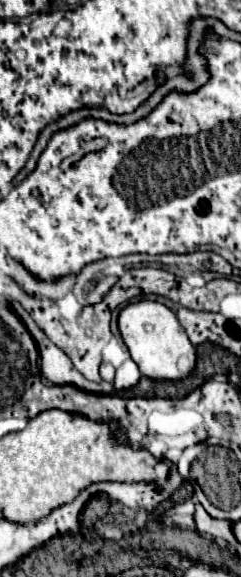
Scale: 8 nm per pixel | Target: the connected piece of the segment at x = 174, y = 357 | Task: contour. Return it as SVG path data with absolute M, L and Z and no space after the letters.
M157 301L131 303L119 315L119 331L129 347L131 359L145 377L155 381L181 381L195 369L195 347L169 307Z

